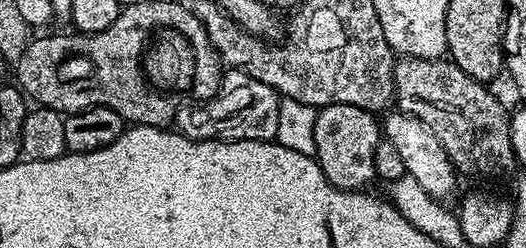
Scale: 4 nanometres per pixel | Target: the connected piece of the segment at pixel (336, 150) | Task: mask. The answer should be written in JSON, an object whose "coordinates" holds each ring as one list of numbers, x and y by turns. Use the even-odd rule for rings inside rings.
{"coordinates":[[344,102,330,103,316,112,314,121,315,160,325,177,334,187,341,191,357,191,366,188,370,179,376,178,375,155,376,147,381,141,381,125,376,114,360,106,345,105]]}

